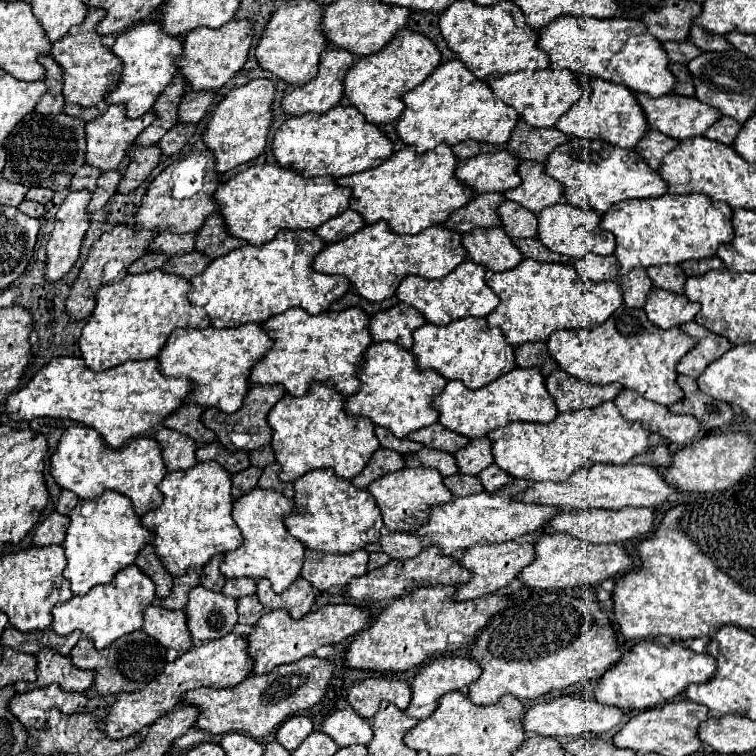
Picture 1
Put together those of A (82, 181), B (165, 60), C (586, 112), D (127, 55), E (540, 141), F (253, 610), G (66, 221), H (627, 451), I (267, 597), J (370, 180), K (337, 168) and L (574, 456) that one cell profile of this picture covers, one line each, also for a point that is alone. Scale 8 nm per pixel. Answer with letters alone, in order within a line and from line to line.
A
B D
C
E
F
G
H L
I
J
K

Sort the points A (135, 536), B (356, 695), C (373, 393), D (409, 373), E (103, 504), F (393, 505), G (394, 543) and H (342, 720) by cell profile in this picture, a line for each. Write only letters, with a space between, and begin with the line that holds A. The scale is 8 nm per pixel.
A E
B
C D
F
G
H

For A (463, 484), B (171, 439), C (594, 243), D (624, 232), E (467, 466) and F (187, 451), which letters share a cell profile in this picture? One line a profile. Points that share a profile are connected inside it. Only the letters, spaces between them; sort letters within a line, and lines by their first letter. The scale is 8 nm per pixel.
A
B F
C
D
E

